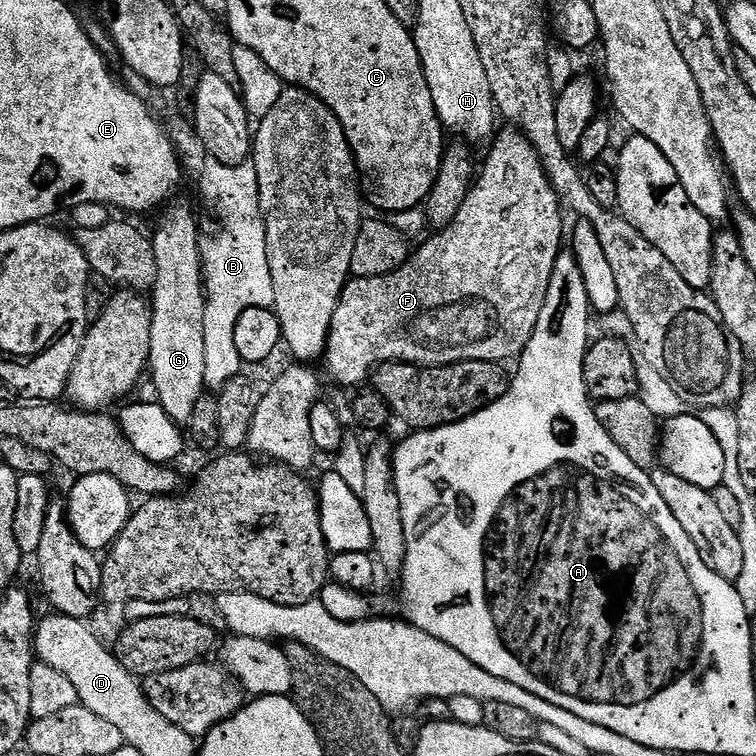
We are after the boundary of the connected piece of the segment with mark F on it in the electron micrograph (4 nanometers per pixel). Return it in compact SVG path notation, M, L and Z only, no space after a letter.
M519 130L508 131L512 132L502 133L503 131L501 131L491 141L491 144L493 143L492 149L489 150L488 157L484 160L484 168L482 164L478 175L475 177L466 202L462 202L458 214L454 214L454 218L444 228L432 234L436 236L430 237L431 235L429 235L423 241L425 244L417 252L415 249L409 255L408 261L388 276L375 276L374 278L358 276L349 279L347 286L338 298L338 306L334 310L334 318L330 322L330 330L328 331L328 347L322 357L323 363L328 363L329 374L338 383L363 385L369 379L370 370L382 364L418 364L426 368L439 368L449 364L464 364L468 360L515 361L524 353L525 346L528 345L534 334L534 326L538 326L538 314L542 314L542 302L546 302L546 290L550 290L550 278L554 274L554 262L562 250L560 239L563 236L565 239L566 236L566 228L564 232L565 213L562 211L558 194L554 194L554 186L550 186L550 178L538 158L534 146L524 137L523 132Z

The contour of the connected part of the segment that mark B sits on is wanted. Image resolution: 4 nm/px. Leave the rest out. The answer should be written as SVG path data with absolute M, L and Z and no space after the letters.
M208 162L200 176L200 192L220 223L220 232L213 234L212 244L204 242L200 245L206 289L204 387L219 390L241 375L242 361L238 350L234 350L234 326L238 326L242 310L272 308L274 278L270 278L270 262L266 254L266 222L262 218L258 198L258 174L252 163Z

